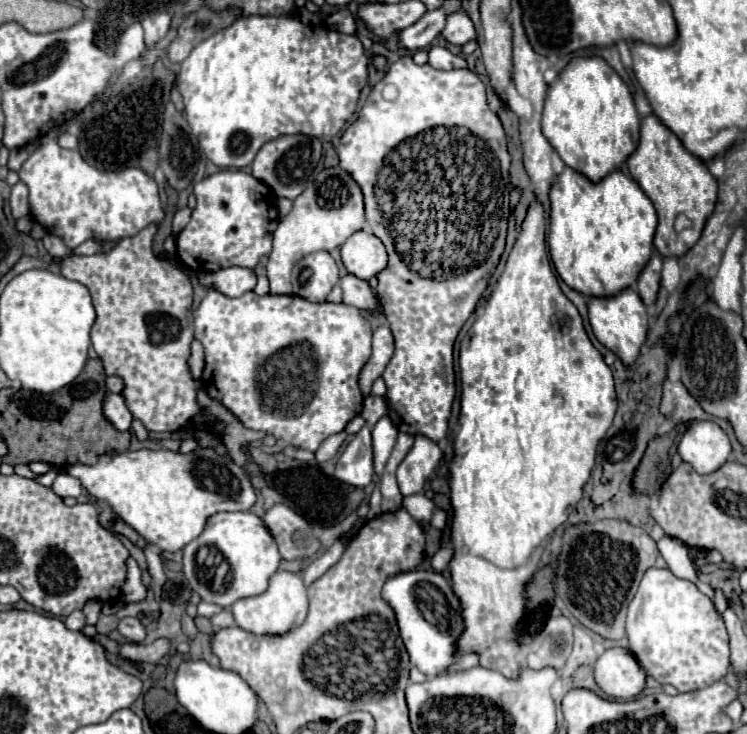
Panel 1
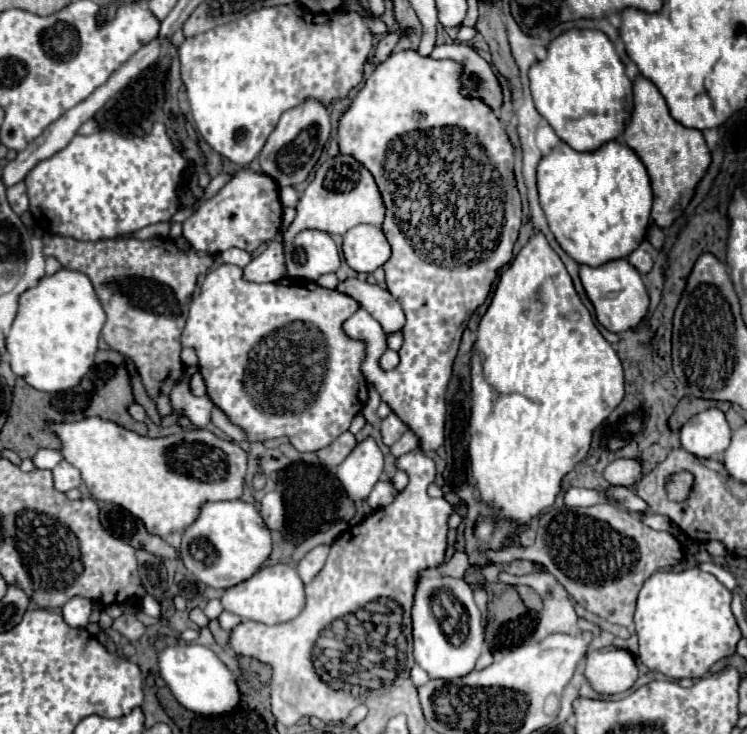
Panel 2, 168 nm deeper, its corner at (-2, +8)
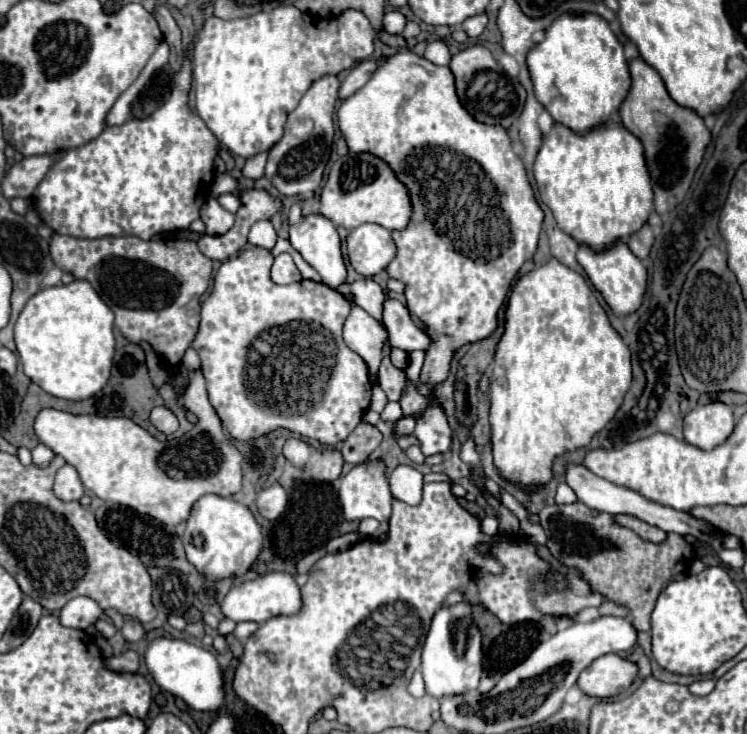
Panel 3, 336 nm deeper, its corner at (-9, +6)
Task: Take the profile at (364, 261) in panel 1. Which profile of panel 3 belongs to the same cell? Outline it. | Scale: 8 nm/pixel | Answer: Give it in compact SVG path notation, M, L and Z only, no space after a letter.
M375 223L359 225L347 235L347 255L353 269L365 277L385 271L395 257L391 231Z

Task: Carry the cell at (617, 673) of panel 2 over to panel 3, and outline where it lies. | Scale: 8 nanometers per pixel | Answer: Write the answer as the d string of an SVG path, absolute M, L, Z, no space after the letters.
M605 655L593 661L577 679L577 687L589 697L615 697L629 689L633 677L637 675L637 665L621 659L619 655Z

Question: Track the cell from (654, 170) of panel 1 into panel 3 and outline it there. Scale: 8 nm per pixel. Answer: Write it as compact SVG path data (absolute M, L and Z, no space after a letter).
M641 57L629 61L629 73L631 73L631 87L627 97L619 105L619 117L623 125L631 133L637 133L637 137L643 143L645 163L653 185L655 211L665 213L671 211L679 201L683 201L691 185L691 179L703 159L705 147L711 141L711 133L705 127L703 119L693 109L677 105L669 97L661 75Z

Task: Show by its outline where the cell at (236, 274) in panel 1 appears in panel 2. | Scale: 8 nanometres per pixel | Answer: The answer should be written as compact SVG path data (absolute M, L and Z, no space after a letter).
M278 241L268 243L266 251L262 255L252 257L252 261L242 271L244 271L244 279L252 283L268 283L282 279L286 275L282 245Z

